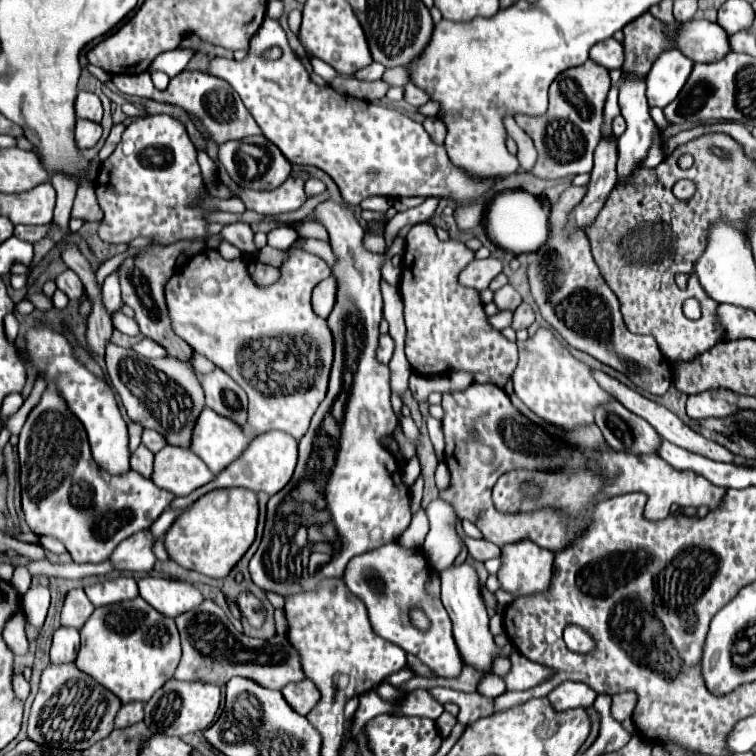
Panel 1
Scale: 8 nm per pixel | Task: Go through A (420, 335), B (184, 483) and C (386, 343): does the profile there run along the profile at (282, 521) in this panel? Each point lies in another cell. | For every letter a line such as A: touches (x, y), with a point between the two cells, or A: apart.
A: touches (405, 246)
B: apart
C: touches (376, 352)

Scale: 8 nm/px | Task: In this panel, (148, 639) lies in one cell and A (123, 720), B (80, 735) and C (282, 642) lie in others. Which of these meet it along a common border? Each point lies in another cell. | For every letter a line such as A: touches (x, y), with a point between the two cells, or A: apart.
A: touches (134, 701)
B: touches (98, 682)
C: touches (180, 646)

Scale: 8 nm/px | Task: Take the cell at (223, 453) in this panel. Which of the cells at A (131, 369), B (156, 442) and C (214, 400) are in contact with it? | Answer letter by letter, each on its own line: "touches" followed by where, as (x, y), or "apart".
A: touches (194, 426)
B: apart
C: touches (225, 416)

